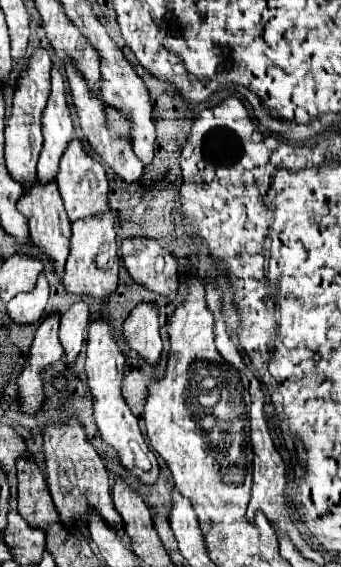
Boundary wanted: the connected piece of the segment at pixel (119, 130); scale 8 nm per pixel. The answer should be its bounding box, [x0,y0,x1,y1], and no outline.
[104,104,132,140]

